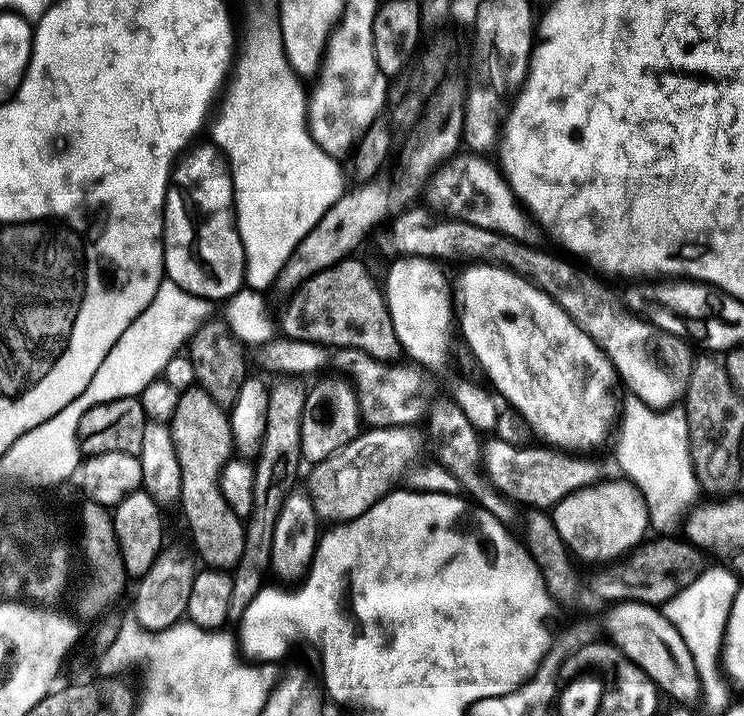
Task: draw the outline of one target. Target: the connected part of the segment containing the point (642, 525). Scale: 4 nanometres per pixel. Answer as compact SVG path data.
M624 478L619 479L610 482L602 480L599 484L574 491L566 498L559 500L550 510L553 524L557 527L562 542L565 543L575 559L579 560L580 558L586 562L606 562L608 564L621 559L643 543L644 534L650 528L649 512L645 498L639 488L633 485L631 481Z

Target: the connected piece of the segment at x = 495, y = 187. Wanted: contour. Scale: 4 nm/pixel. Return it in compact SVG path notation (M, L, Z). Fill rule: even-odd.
M457 154L440 165L436 175L426 185L427 207L445 217L482 226L482 230L501 232L506 238L517 240L519 244L539 245L540 236L542 237L540 225L512 193L504 173L486 160L488 159L480 154Z

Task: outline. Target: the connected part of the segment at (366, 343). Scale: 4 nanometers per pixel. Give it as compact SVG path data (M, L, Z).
M356 259L340 260L309 280L303 280L287 297L288 305L278 316L279 331L290 340L305 340L335 349L357 348L378 360L399 361L402 349L398 334L394 334L394 322L390 322L383 287L377 277L375 280L368 273L367 266Z

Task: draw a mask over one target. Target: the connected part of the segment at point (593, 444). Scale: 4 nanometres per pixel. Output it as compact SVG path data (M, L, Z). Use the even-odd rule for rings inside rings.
M472 262L465 268L468 269L460 277L455 277L454 280L455 299L457 301L464 300L464 305L461 308L459 305L458 308L458 332L459 335L460 332L464 335L464 340L468 343L468 348L472 351L473 358L480 363L481 370L488 375L489 382L487 381L487 383L495 389L499 399L501 401L508 400L504 401L507 407L513 408L518 414L522 414L522 418L526 418L526 422L532 427L533 433L539 439L540 436L544 439L541 441L545 445L573 454L592 454L595 453L595 448L602 447L607 440L609 443L610 437L614 432L614 423L618 418L618 396L616 400L618 377L616 367L610 362L607 354L597 346L594 338L590 338L590 334L586 334L582 330L582 326L578 326L578 322L574 322L574 318L570 318L570 314L566 314L566 310L562 310L562 306L558 306L558 302L554 302L554 298L550 298L550 294L546 294L533 280L527 280L526 277L519 276L511 268L503 268L500 264L486 264L483 262Z

